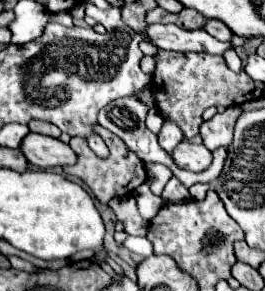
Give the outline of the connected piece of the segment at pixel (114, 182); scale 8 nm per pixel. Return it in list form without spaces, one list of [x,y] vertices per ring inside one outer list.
[[[95,125],[95,133],[109,145],[109,157],[107,157],[107,159],[99,159],[99,157],[89,149],[89,145],[87,145],[87,141],[85,141],[83,137],[71,137],[69,145],[71,145],[71,149],[73,149],[75,155],[77,155],[77,163],[71,165],[71,167],[65,167],[63,171],[65,171],[67,175],[79,177],[79,179],[93,191],[93,195],[97,197],[97,201],[109,203],[117,193],[133,193],[143,181],[147,181],[147,173],[145,173],[143,161],[139,161],[139,159],[135,157],[135,153],[127,151],[127,147],[123,145],[123,141],[121,141],[117,135],[113,135],[111,131],[107,131],[107,129],[101,127],[101,125]]]

